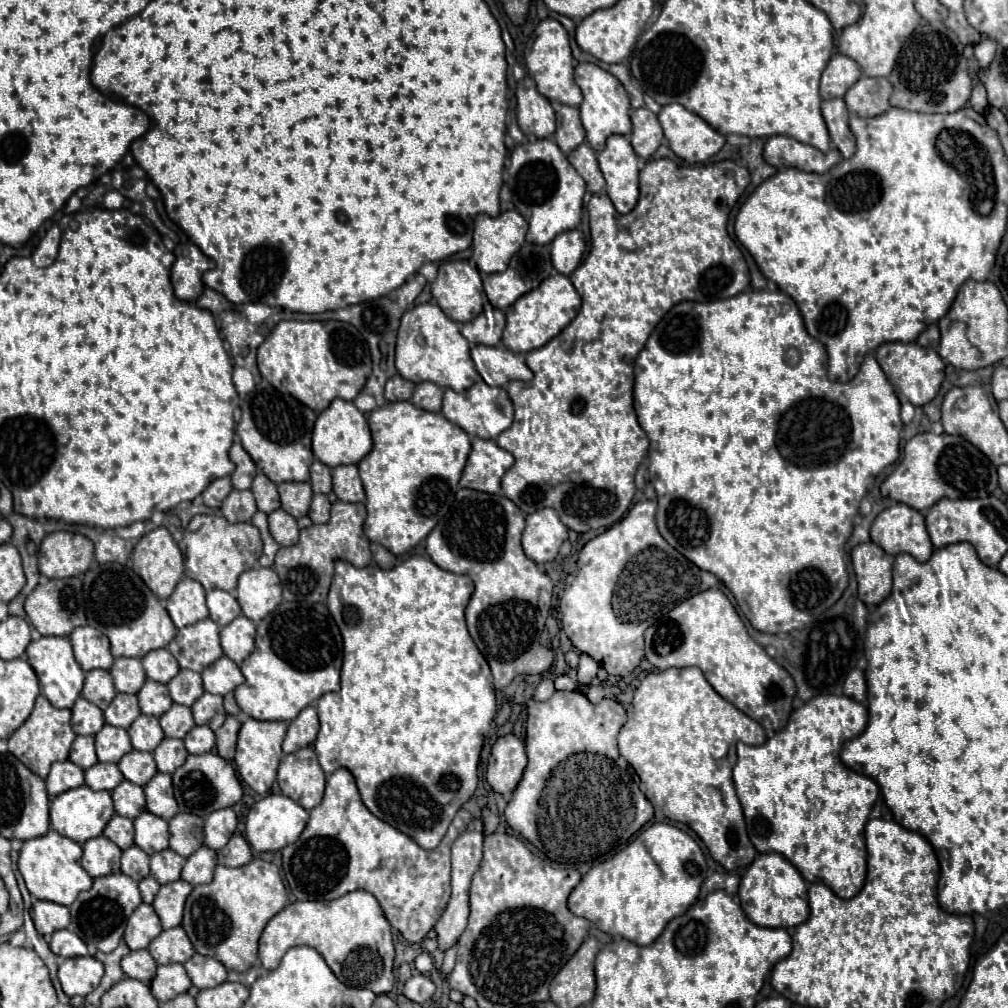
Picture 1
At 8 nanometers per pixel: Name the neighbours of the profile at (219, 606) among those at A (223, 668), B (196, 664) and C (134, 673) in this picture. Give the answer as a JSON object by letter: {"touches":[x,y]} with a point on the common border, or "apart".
{"A":"apart","B":{"touches":[214,621]},"C":"apart"}

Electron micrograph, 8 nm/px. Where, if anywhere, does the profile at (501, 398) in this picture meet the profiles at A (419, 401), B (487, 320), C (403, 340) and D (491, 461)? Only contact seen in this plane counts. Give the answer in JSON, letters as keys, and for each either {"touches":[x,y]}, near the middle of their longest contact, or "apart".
{"A":{"touches":[442,399]},"B":"apart","C":{"touches":[463,390]},"D":{"touches":[483,438]}}

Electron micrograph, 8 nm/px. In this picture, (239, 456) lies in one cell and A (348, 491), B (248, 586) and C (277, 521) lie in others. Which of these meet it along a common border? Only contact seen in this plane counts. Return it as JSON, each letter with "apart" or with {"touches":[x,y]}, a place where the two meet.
{"A":"apart","B":"apart","C":"apart"}

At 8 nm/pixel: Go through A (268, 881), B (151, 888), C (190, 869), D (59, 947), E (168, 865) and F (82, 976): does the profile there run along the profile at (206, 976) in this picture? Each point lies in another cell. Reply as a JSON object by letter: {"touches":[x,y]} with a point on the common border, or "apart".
{"A":{"touches":[213,958]},"B":"apart","C":"apart","D":"apart","E":"apart","F":"apart"}

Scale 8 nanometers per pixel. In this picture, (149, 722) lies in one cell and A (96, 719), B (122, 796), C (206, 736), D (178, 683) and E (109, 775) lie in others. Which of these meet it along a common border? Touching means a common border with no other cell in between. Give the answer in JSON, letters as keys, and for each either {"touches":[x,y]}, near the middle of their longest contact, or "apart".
{"A":"apart","B":"apart","C":"apart","D":"apart","E":"apart"}

